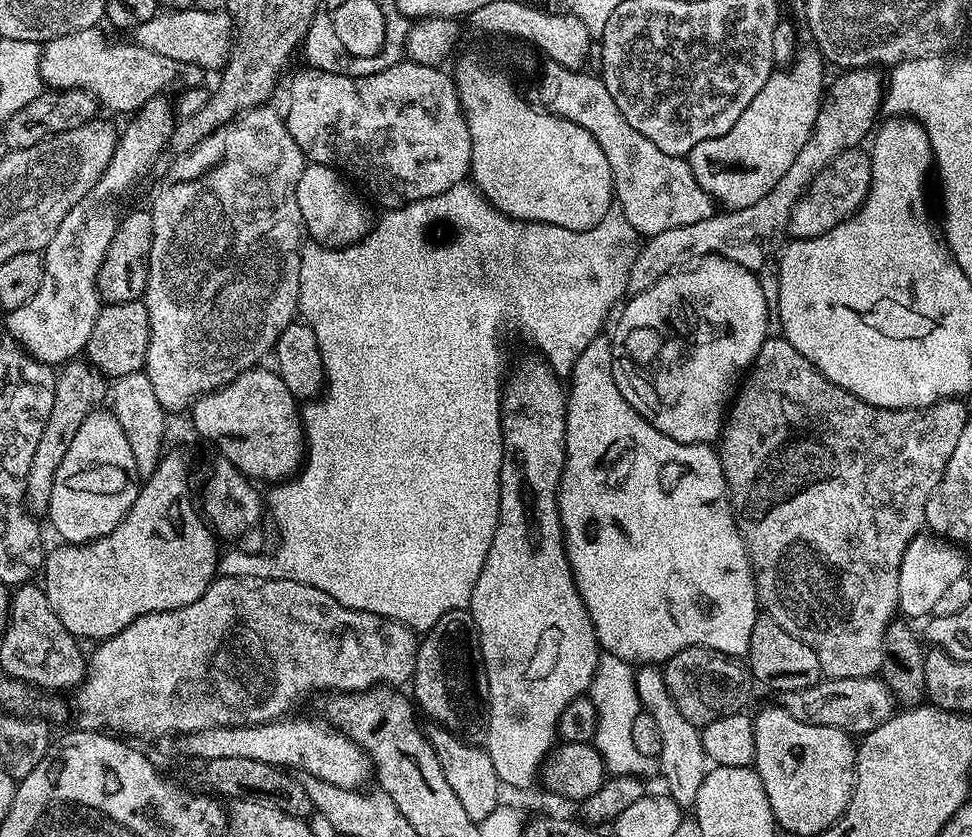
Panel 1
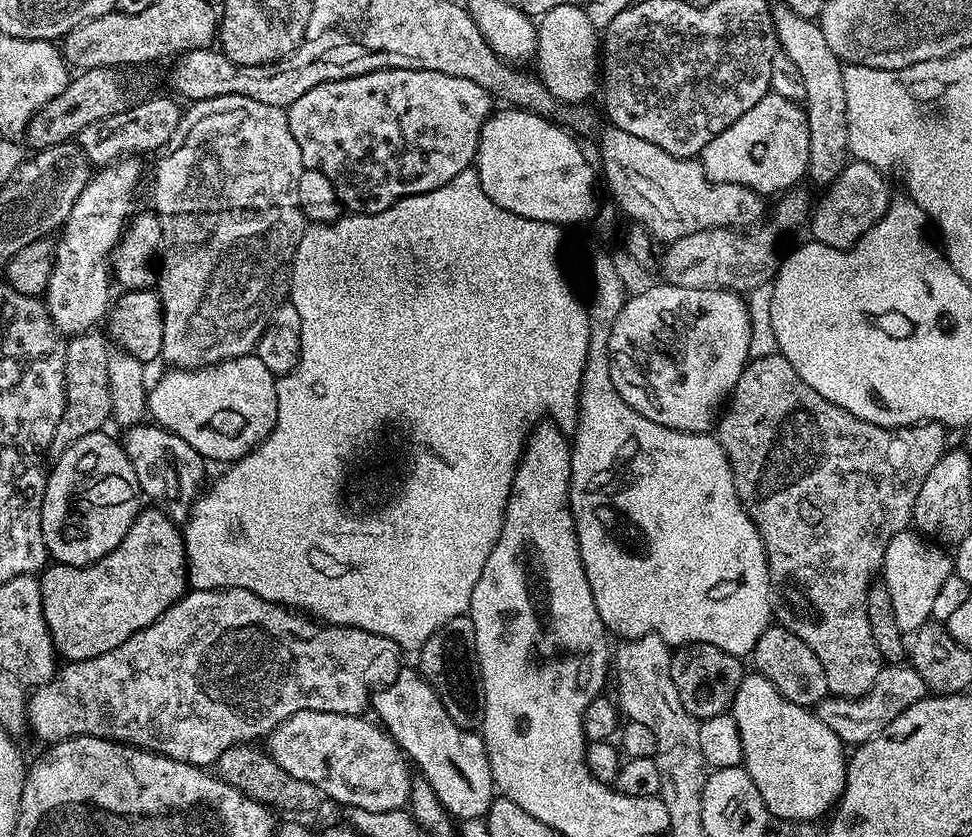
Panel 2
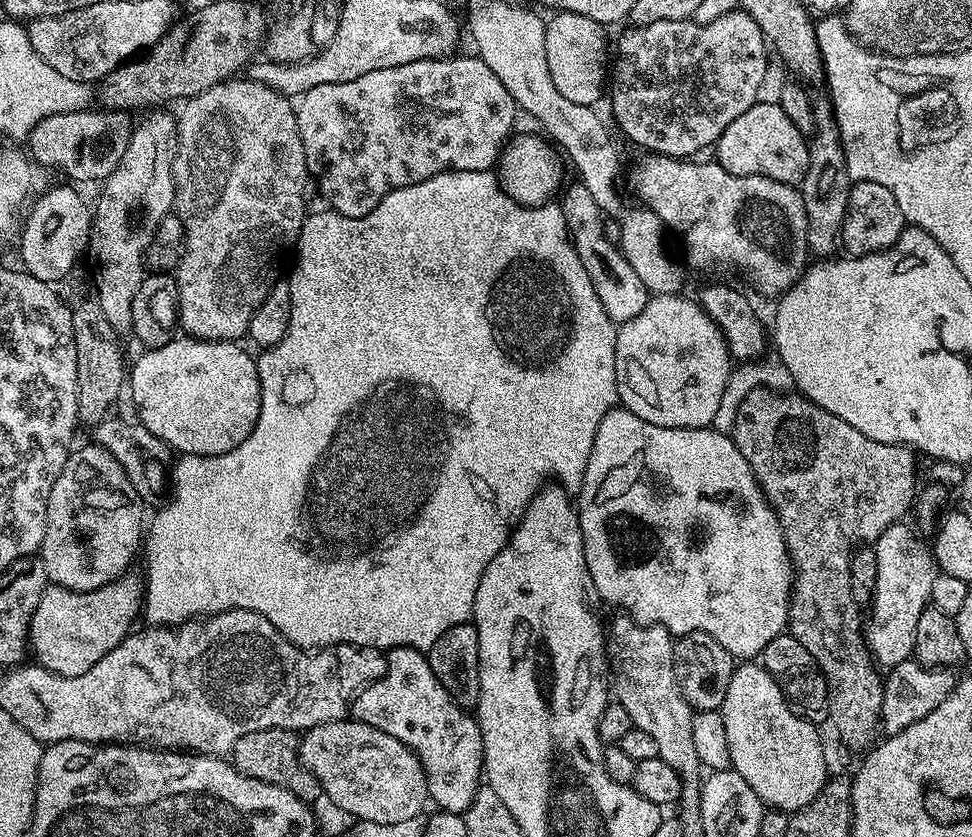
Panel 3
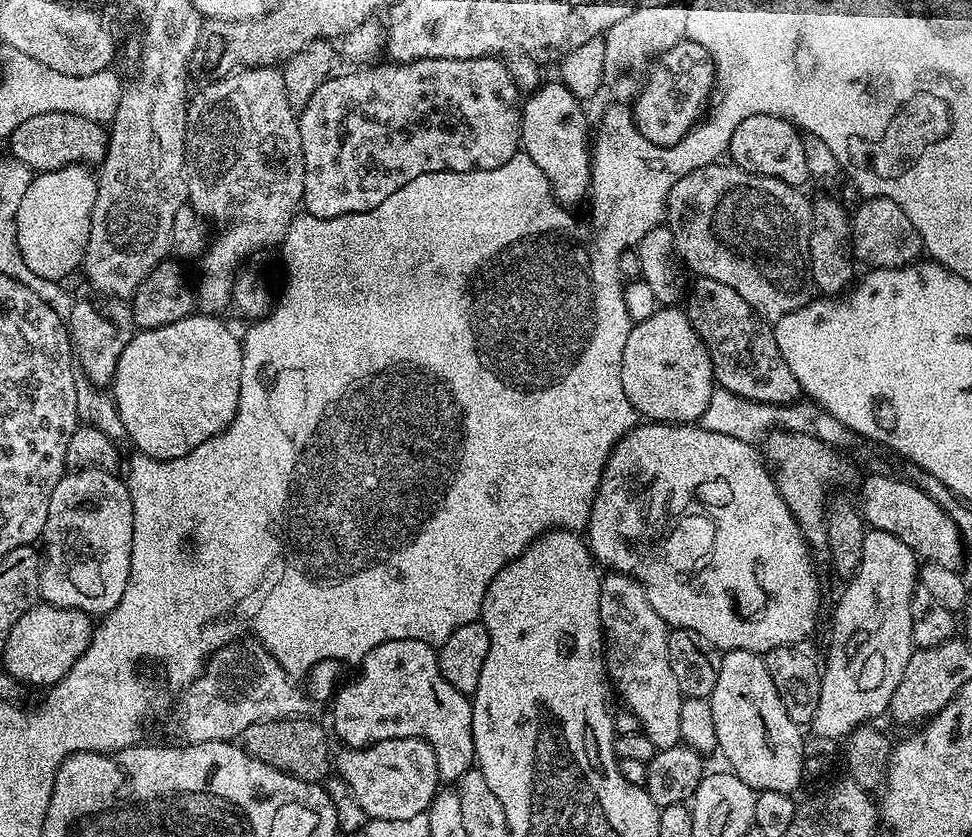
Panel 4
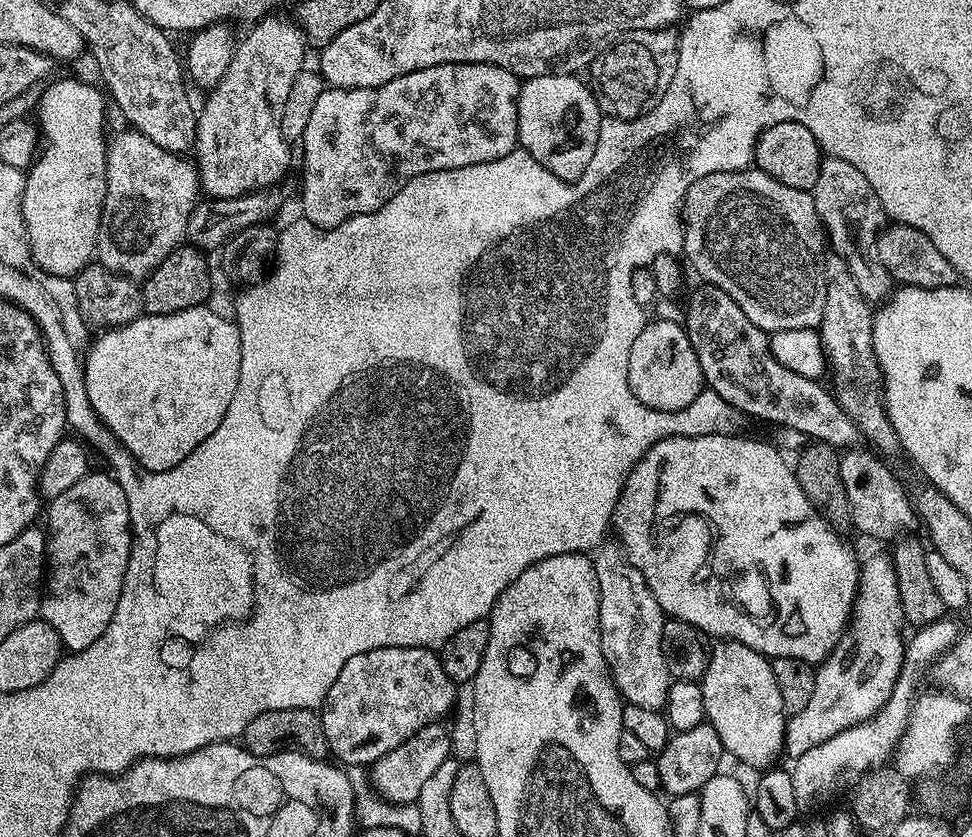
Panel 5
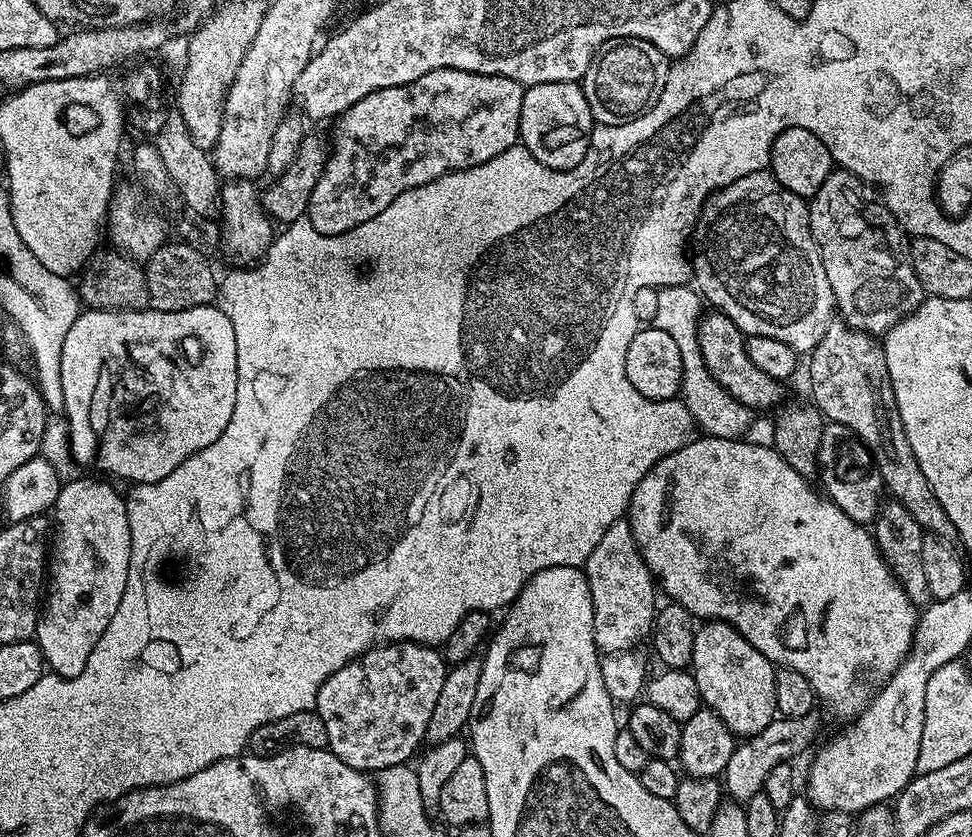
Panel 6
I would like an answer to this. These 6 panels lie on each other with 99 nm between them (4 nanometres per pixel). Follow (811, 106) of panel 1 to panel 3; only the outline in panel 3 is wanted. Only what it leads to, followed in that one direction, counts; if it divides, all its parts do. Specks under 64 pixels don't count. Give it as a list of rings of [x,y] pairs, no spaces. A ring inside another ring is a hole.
[[[757,102],[731,122],[714,145],[715,163],[730,174],[765,176],[783,184],[799,185],[808,169],[808,140],[776,102]]]

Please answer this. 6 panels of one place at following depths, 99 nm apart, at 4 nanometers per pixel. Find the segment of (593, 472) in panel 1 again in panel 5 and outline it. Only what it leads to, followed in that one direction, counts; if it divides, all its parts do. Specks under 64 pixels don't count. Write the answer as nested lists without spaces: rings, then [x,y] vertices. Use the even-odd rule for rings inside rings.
[[[737,434],[734,436],[671,436],[662,442],[658,442],[635,464],[632,468],[632,473],[624,479],[624,489],[616,503],[616,513],[612,516],[612,528],[614,529],[614,536],[616,532],[617,538],[615,537],[615,539],[618,541],[619,547],[623,548],[625,556],[628,557],[628,561],[646,578],[646,582],[650,586],[650,590],[654,594],[658,606],[664,611],[665,617],[686,622],[690,626],[697,628],[705,637],[720,636],[716,638],[719,638],[721,641],[737,640],[746,646],[750,646],[750,650],[758,650],[762,655],[769,658],[778,656],[782,658],[798,658],[799,660],[804,660],[807,664],[819,666],[827,659],[831,652],[835,650],[836,645],[839,644],[840,640],[846,635],[846,629],[849,626],[849,621],[852,619],[853,604],[856,600],[857,588],[860,585],[861,561],[859,559],[856,560],[855,550],[836,533],[839,531],[824,519],[824,516],[819,510],[812,505],[812,500],[806,498],[806,494],[802,490],[802,486],[796,477],[793,465],[789,463],[789,461],[787,464],[787,462],[780,457],[779,450],[776,449],[774,445],[767,444],[764,440],[747,440],[744,434]]]

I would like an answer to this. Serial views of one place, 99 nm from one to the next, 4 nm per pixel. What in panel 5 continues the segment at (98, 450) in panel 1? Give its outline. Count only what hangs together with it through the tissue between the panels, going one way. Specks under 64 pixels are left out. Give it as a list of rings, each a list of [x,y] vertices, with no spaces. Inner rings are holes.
[[[115,476],[82,477],[70,490],[58,494],[46,508],[46,595],[40,601],[39,615],[53,628],[61,645],[69,653],[75,654],[94,646],[102,638],[102,630],[110,626],[114,610],[118,610],[118,598],[128,569],[128,559],[132,553],[132,523],[130,510],[126,506],[126,494],[118,486]]]

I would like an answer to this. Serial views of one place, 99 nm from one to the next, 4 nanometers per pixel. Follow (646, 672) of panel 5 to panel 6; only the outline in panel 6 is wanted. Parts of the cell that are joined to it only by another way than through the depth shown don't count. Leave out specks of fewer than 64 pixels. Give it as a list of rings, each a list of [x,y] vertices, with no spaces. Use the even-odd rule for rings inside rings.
[[[621,518],[602,534],[602,542],[594,546],[594,550],[588,555],[583,565],[584,575],[588,578],[590,594],[594,602],[594,638],[596,646],[601,653],[630,652],[641,647],[640,643],[647,641],[654,631],[656,623],[656,592],[658,596],[658,584],[652,572],[644,564],[640,549],[636,546],[636,539],[632,533],[632,527],[627,519]]]

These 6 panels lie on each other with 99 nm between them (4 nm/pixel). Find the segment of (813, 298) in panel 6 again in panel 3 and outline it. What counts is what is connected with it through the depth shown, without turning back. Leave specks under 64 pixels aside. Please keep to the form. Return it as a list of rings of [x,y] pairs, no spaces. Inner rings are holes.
[[[653,154],[641,155],[642,158],[632,168],[632,173],[628,176],[628,184],[632,187],[632,192],[637,196],[639,203],[661,219],[662,224],[669,233],[677,232],[682,243],[688,247],[688,260],[696,268],[708,268],[711,264],[721,264],[724,268],[740,268],[740,272],[761,292],[764,296],[779,298],[788,289],[794,287],[800,281],[800,275],[810,263],[810,253],[808,250],[808,219],[806,218],[806,206],[802,202],[802,194],[799,187],[791,184],[783,184],[774,178],[765,176],[743,176],[742,174],[730,174],[721,164],[709,162],[709,164],[695,164],[692,158],[676,159],[674,157],[659,156]]]

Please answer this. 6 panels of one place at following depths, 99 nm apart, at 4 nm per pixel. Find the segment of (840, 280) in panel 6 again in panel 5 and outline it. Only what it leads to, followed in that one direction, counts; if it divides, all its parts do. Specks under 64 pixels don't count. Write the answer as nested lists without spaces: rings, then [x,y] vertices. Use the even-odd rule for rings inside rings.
[[[825,155],[820,162],[818,182],[814,182],[810,191],[816,216],[820,219],[823,231],[828,231],[831,251],[844,261],[860,293],[869,302],[887,301],[893,291],[894,281],[883,262],[876,258],[876,240],[885,227],[886,217],[862,170],[854,170],[854,166],[842,158]]]

